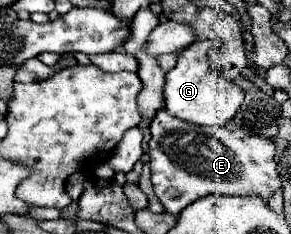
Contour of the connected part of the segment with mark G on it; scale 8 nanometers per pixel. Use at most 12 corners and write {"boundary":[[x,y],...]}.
{"boundary":[[196,40],[166,74],[166,112],[224,126],[244,92],[212,72]]}

